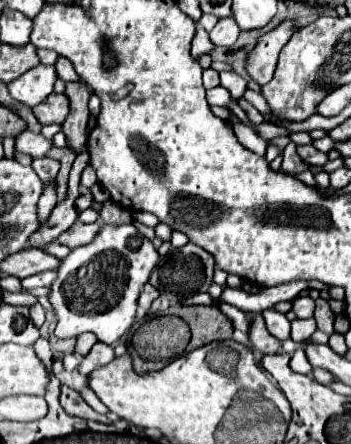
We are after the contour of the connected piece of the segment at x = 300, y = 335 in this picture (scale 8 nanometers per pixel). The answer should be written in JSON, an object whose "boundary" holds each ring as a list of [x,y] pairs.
{"boundary":[[[296,319],[292,323],[292,341],[300,343],[306,337],[310,337],[316,331],[316,321],[314,319]]]}

